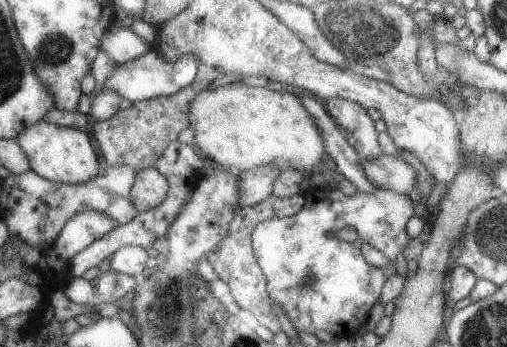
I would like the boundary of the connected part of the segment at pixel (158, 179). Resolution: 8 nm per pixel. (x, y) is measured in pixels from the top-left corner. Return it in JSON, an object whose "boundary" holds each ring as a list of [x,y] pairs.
{"boundary":[[[157,168],[138,171],[131,188],[131,201],[141,212],[157,208],[167,199],[170,181]]]}

